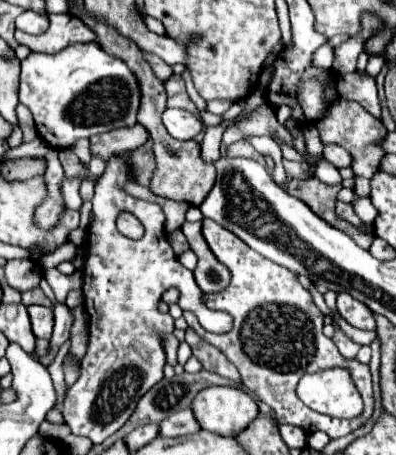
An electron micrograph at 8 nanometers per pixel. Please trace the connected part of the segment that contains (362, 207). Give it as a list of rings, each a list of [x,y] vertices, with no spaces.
[[[354,199],[354,209],[356,209],[356,215],[362,219],[364,225],[372,225],[374,223],[374,217],[376,217],[376,209],[372,207],[372,203],[366,203],[366,199]]]

